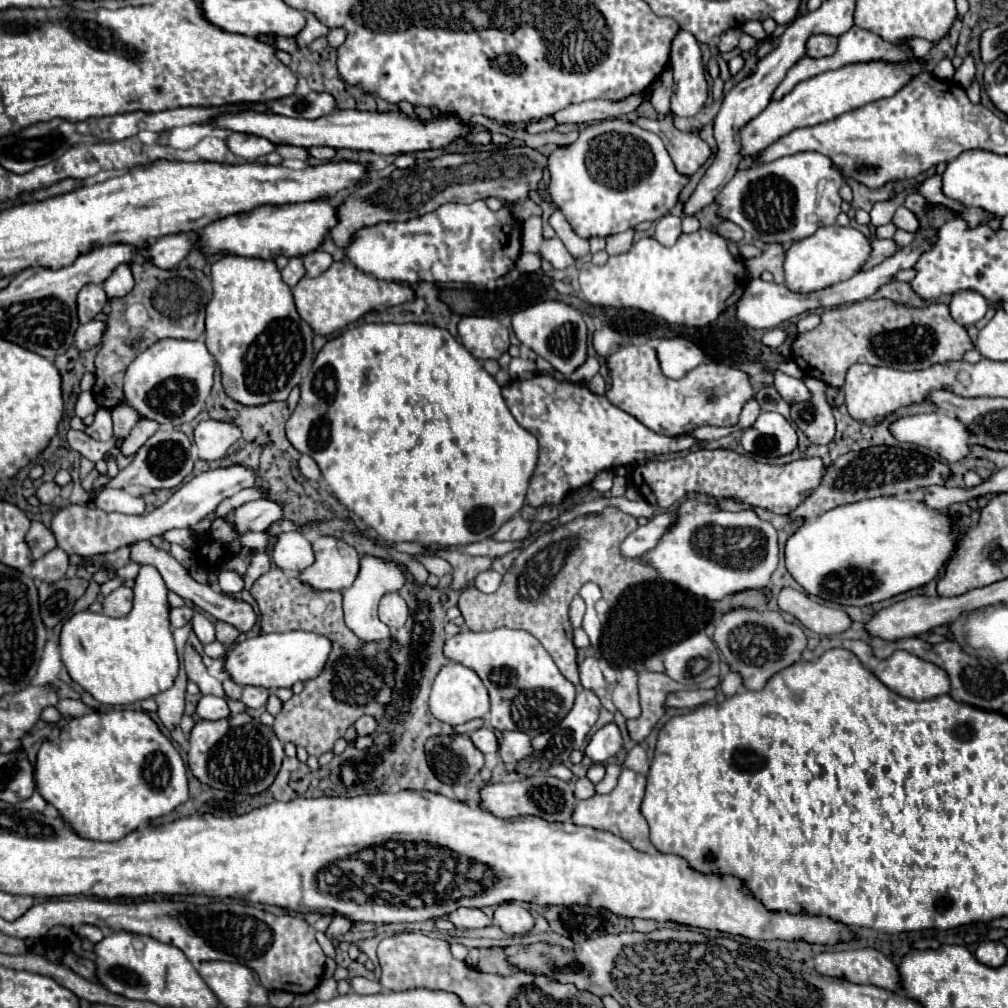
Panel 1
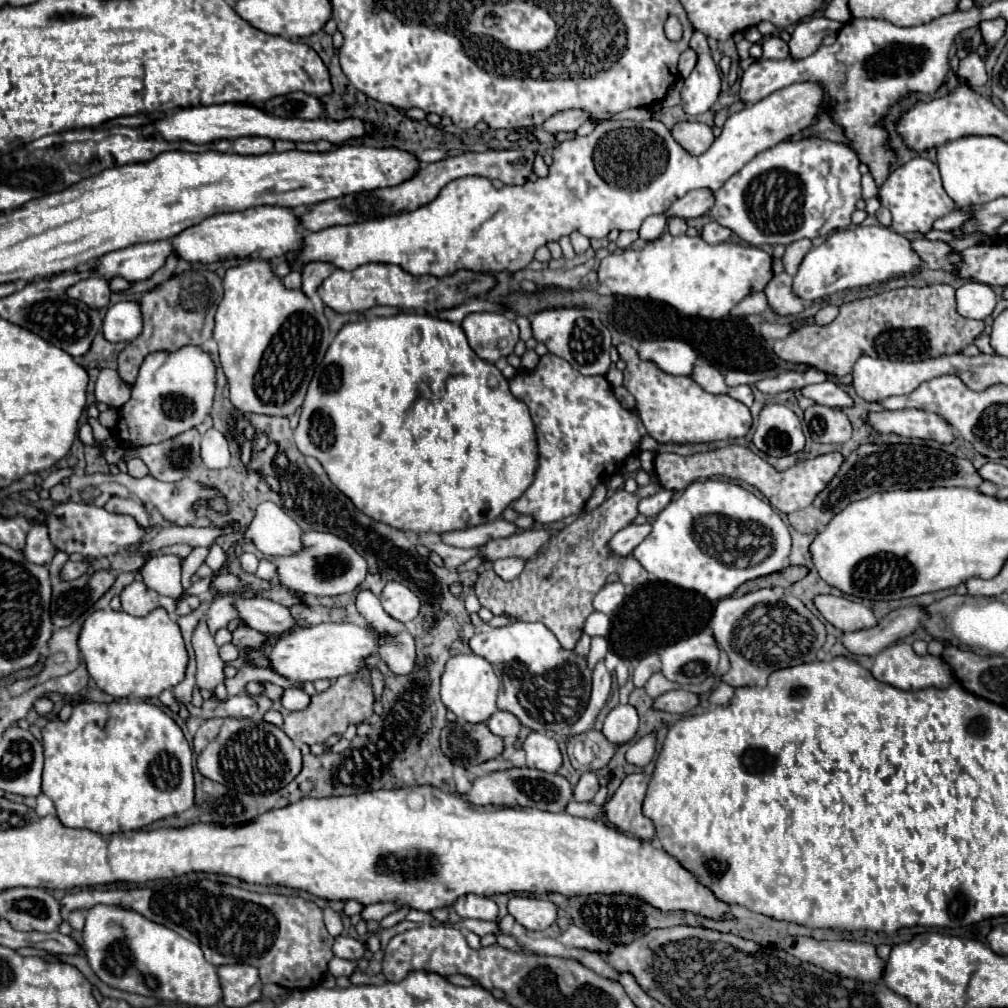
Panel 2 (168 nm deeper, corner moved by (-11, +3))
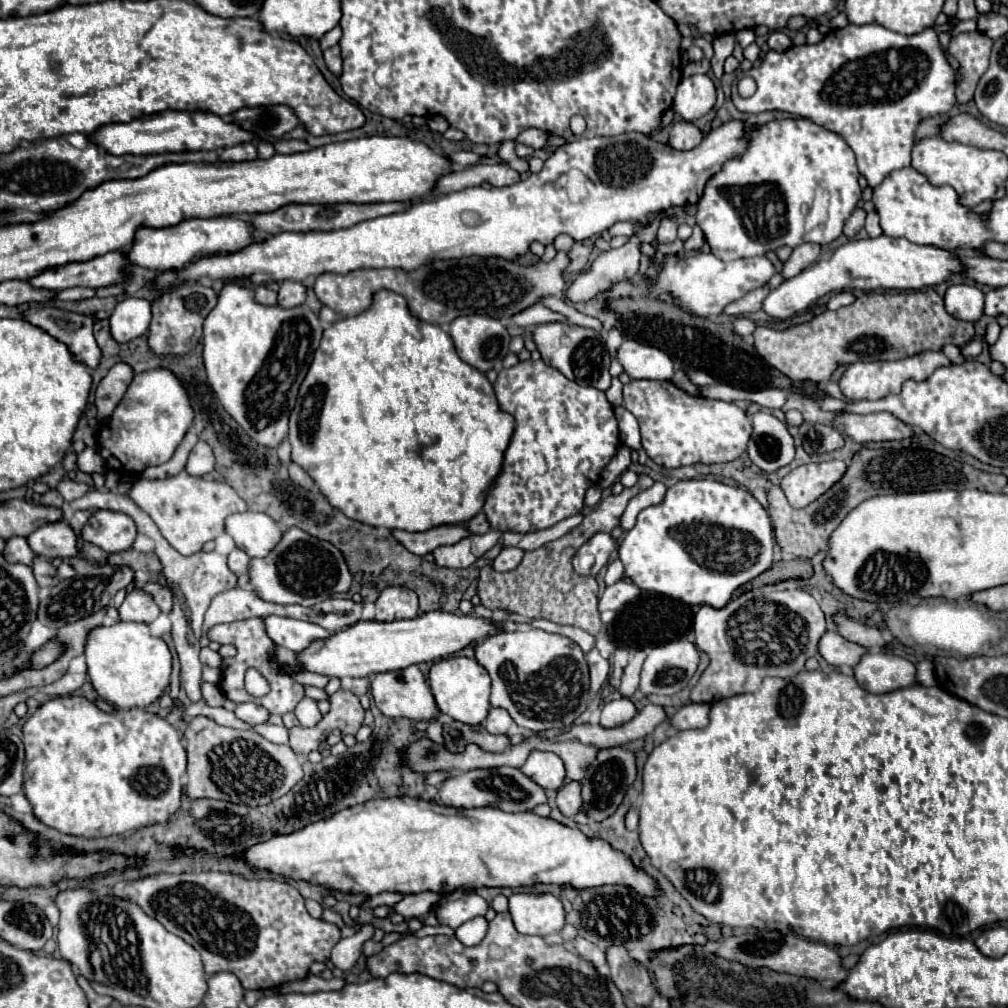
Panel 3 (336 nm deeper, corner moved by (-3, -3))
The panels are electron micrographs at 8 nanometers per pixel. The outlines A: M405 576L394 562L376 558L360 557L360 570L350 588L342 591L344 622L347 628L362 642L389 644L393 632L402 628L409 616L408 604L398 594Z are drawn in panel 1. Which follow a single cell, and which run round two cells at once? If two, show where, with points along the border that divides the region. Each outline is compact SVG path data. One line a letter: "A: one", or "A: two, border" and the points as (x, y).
A: two, border (397, 592), (389, 591), (378, 601), (377, 605), (377, 617), (393, 631)

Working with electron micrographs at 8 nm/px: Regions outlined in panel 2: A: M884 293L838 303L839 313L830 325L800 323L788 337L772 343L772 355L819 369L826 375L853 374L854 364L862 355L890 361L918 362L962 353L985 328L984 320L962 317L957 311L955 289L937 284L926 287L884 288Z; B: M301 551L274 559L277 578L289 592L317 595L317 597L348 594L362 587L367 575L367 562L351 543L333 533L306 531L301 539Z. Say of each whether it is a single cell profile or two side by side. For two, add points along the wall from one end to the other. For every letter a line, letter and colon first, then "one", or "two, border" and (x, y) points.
A: one
B: one

